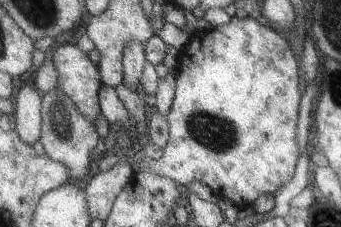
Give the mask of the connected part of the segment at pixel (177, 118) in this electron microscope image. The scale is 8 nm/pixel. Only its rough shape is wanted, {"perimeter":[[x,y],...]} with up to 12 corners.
{"perimeter":[[249,18],[181,52],[166,177],[240,210],[298,160],[298,72]]}

